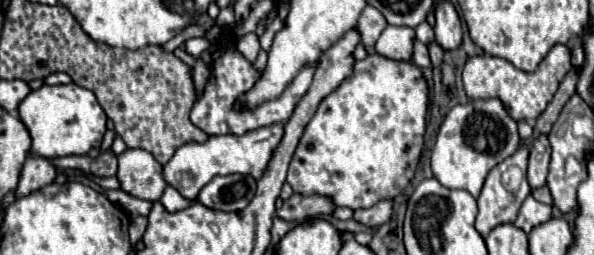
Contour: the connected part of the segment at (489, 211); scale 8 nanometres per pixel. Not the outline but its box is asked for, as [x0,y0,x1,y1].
[475,145,531,237]

